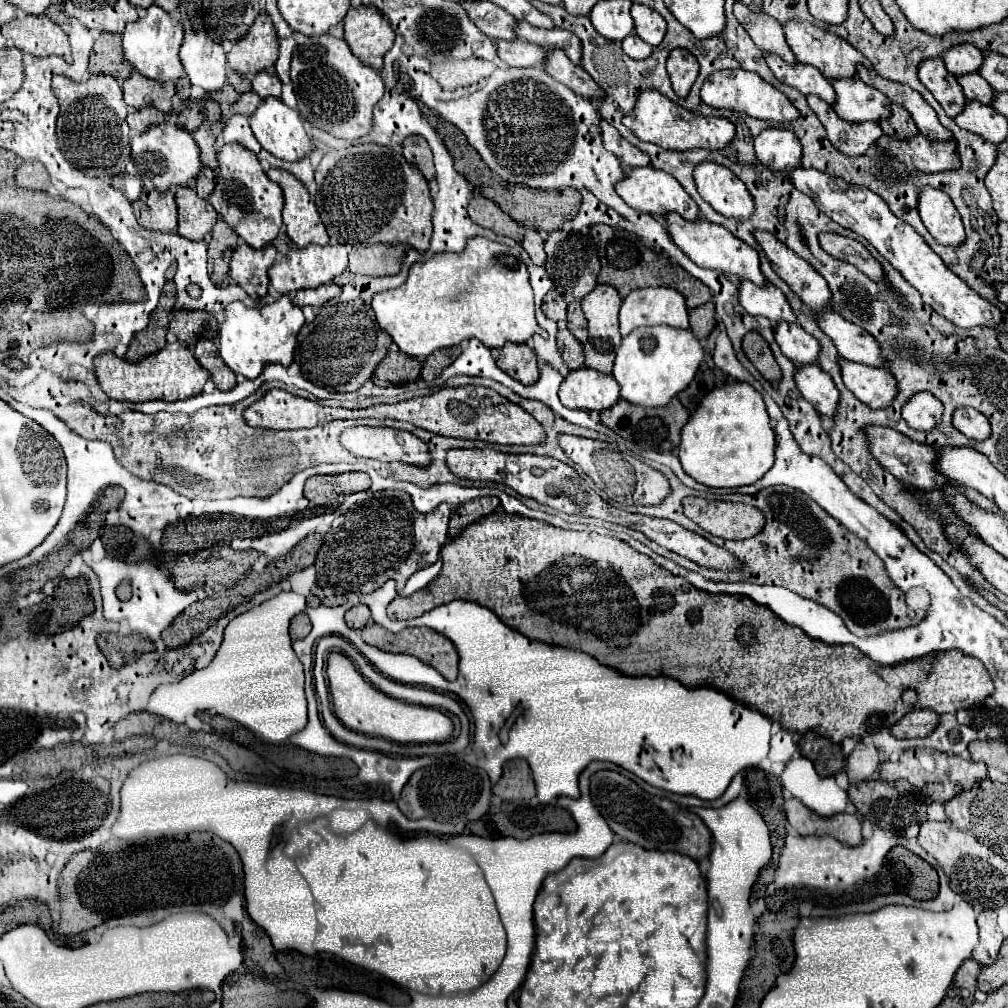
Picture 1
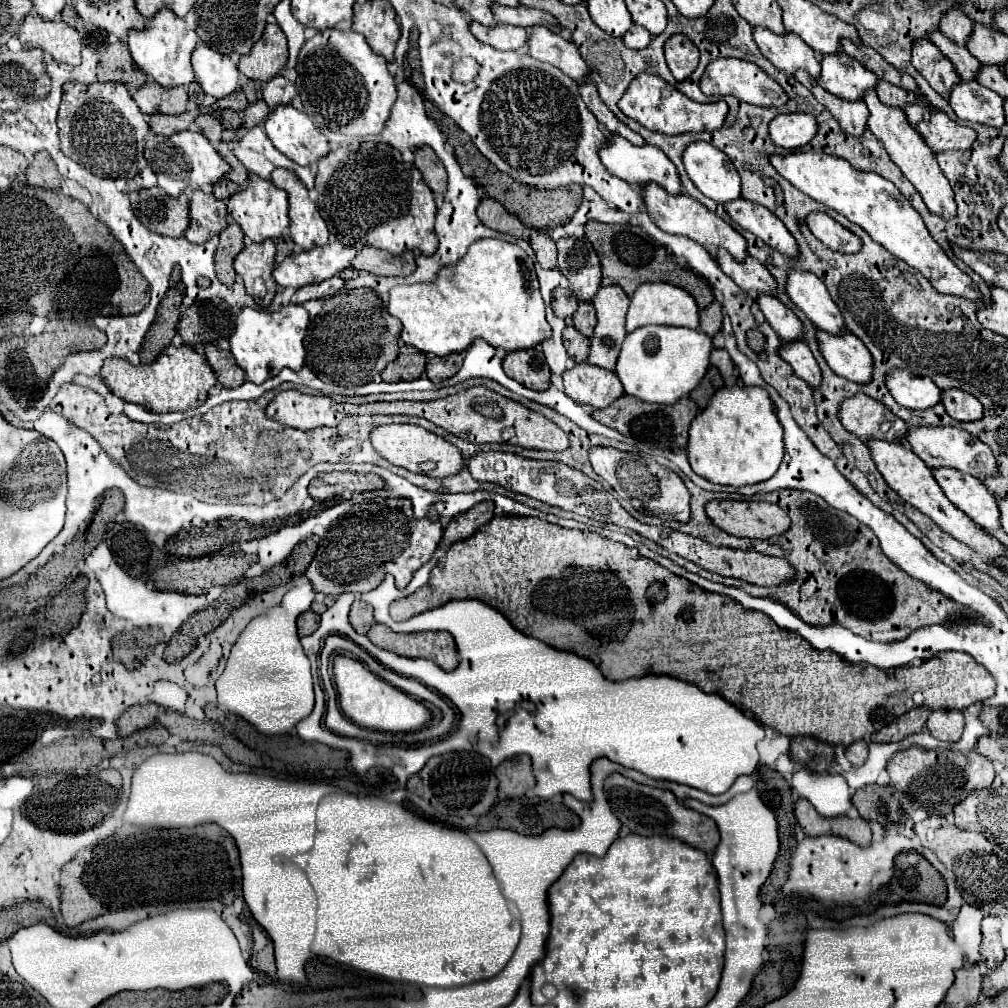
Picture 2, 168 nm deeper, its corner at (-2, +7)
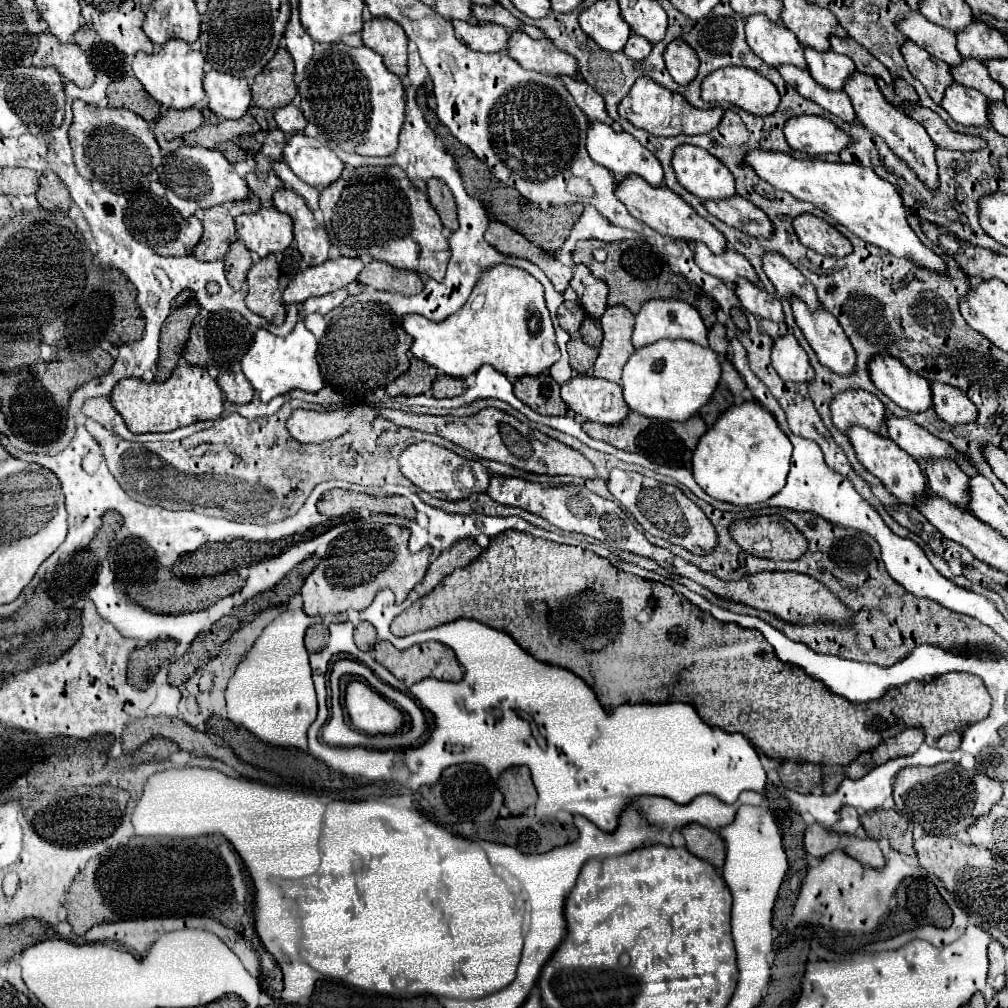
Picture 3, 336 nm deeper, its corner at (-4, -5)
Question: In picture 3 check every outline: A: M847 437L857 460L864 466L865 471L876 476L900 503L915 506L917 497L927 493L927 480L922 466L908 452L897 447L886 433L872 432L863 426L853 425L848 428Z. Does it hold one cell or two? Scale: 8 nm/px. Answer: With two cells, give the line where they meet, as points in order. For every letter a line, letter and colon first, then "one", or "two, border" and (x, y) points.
A: one

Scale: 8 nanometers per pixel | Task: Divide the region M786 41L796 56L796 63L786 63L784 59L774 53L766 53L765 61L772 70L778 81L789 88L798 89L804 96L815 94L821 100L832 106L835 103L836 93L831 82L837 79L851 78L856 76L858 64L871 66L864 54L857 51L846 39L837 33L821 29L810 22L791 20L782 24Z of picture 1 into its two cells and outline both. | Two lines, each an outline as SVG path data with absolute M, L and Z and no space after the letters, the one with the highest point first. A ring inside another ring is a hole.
M791 20L783 23L782 28L790 50L796 56L796 60L799 63L807 63L811 67L816 67L817 71L820 71L821 75L826 76L826 79L829 79L830 82L856 76L856 66L858 64L871 66L864 54L857 51L853 45L850 45L846 39L837 35L837 33L800 20Z
M766 53L765 61L778 81L789 88L798 89L804 96L815 94L821 100L832 106L835 103L836 93L829 79L821 75L816 67L807 63L786 63L784 59L774 53Z

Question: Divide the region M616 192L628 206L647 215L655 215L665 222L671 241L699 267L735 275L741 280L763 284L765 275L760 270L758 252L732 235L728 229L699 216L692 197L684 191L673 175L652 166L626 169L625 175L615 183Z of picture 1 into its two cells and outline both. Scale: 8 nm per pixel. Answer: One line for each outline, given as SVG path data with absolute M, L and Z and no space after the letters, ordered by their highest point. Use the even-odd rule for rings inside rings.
M651 164L647 167L626 169L623 178L615 183L615 188L628 206L647 215L655 215L662 219L667 213L673 212L686 220L696 221L700 218L695 201L684 191L681 183L673 175L665 173Z
M673 212L667 213L662 220L665 222L671 241L699 267L713 269L720 273L729 273L738 279L750 280L757 284L765 282L765 275L760 270L758 252L732 235L725 227L711 223L701 217L696 221L686 220Z

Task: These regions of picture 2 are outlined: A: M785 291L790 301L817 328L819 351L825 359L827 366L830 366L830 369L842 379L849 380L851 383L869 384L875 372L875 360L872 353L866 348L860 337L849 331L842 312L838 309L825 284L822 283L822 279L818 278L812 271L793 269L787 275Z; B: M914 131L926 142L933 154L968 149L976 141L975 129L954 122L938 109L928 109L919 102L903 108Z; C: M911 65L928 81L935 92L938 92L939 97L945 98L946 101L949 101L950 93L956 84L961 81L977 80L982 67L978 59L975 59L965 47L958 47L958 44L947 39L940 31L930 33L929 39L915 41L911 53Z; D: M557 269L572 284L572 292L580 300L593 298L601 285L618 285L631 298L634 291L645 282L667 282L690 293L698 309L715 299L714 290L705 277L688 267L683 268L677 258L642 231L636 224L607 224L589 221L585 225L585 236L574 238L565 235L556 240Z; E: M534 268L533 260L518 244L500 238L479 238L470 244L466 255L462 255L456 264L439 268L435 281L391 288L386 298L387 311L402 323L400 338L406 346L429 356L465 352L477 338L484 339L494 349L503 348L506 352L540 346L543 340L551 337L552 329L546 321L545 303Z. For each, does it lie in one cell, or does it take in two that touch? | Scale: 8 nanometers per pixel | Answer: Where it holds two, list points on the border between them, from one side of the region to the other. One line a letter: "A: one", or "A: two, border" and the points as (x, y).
A: two, border (817, 329), (827, 331), (830, 334), (842, 334), (848, 331)
B: one
C: two, border (929, 38), (953, 66), (961, 80)
D: two, border (584, 236), (592, 244), (599, 259), (601, 284)
E: one

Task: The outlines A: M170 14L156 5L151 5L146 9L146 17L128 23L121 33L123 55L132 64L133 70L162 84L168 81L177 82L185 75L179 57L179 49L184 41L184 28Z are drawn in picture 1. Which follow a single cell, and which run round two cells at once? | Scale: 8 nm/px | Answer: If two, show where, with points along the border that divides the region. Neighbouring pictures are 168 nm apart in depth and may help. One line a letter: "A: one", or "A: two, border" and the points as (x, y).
A: one

